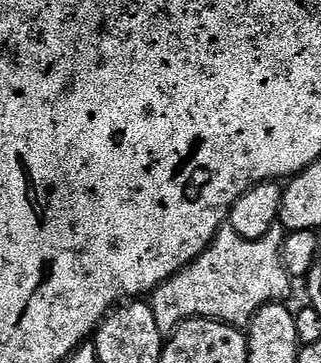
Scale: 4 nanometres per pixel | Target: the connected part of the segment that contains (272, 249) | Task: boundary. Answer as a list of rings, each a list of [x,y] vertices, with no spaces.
[[[278,224],[263,238],[256,240],[248,240],[229,228],[219,230],[210,247],[196,261],[189,262],[180,273],[173,274],[149,295],[148,301],[156,316],[156,328],[160,328],[162,335],[169,336],[181,322],[190,318],[213,318],[214,321],[225,322],[228,326],[249,327],[260,308],[270,305],[271,302],[282,302],[290,294],[292,279],[282,263],[283,237],[283,227]]]

